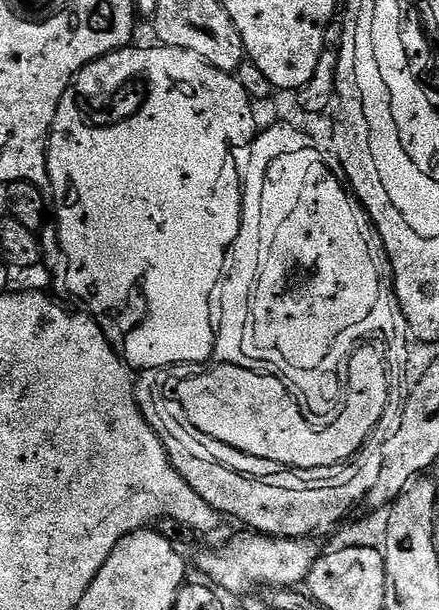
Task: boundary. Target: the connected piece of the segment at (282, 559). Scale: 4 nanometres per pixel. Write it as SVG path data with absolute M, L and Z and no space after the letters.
M253 531L243 534L243 537L232 538L223 549L206 549L198 557L198 569L207 577L203 578L223 594L246 593L250 585L301 586L320 556L320 549L310 539L267 537Z

